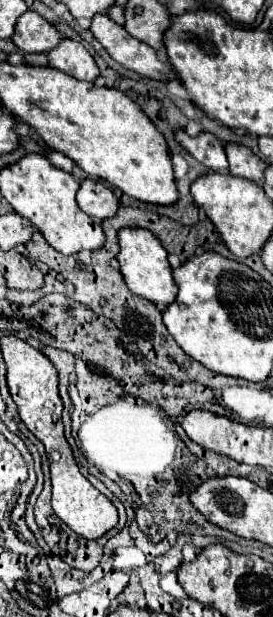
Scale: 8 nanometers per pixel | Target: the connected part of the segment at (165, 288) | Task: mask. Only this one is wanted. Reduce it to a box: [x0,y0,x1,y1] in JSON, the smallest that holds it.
[116,228,178,306]

